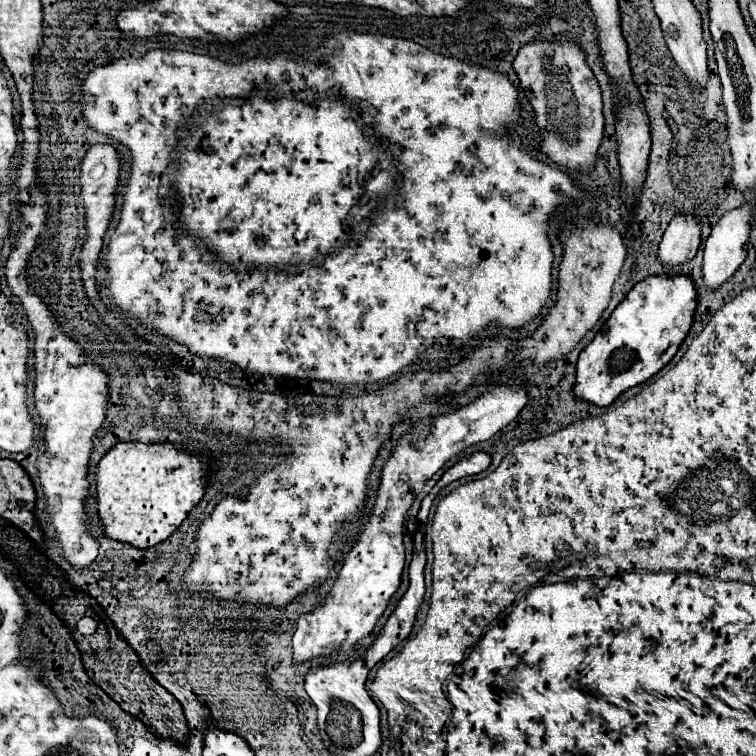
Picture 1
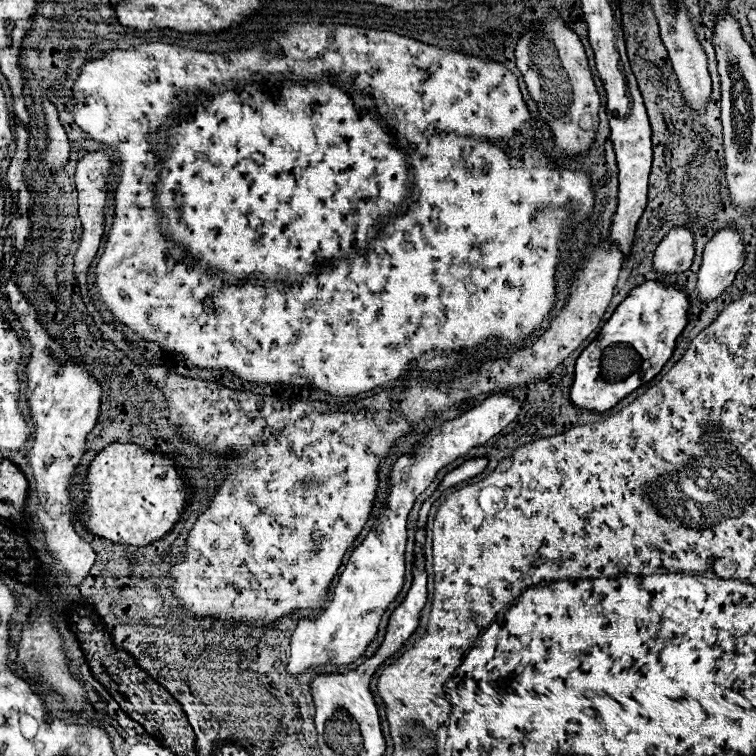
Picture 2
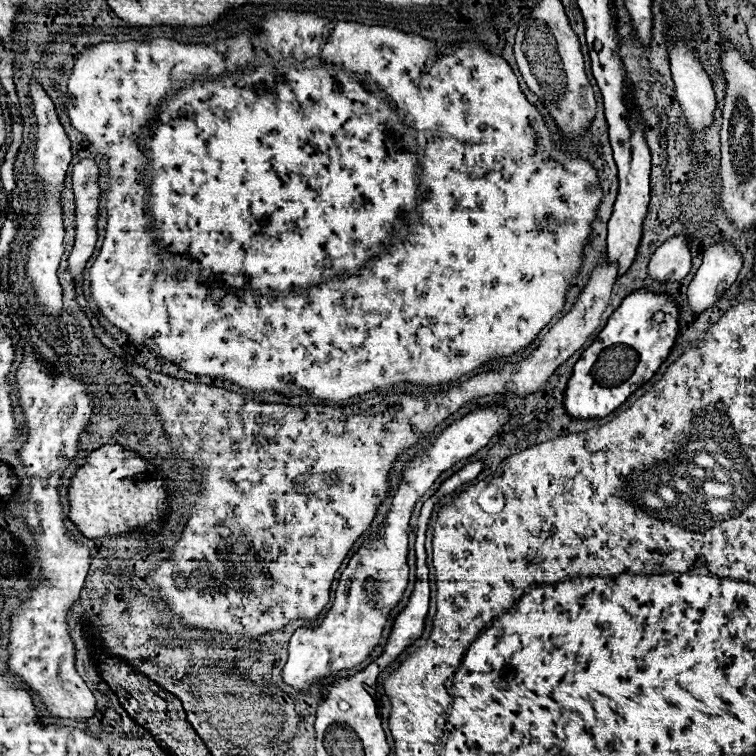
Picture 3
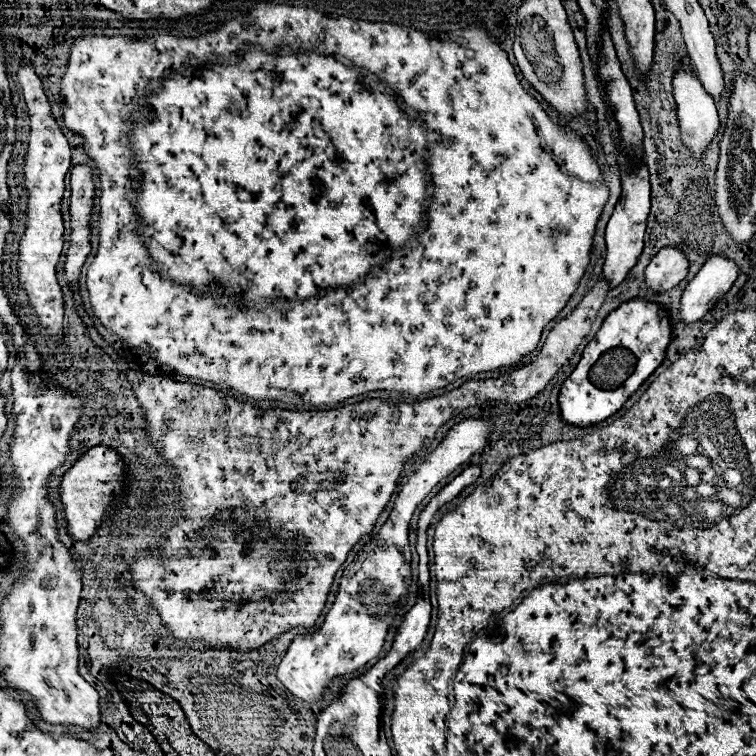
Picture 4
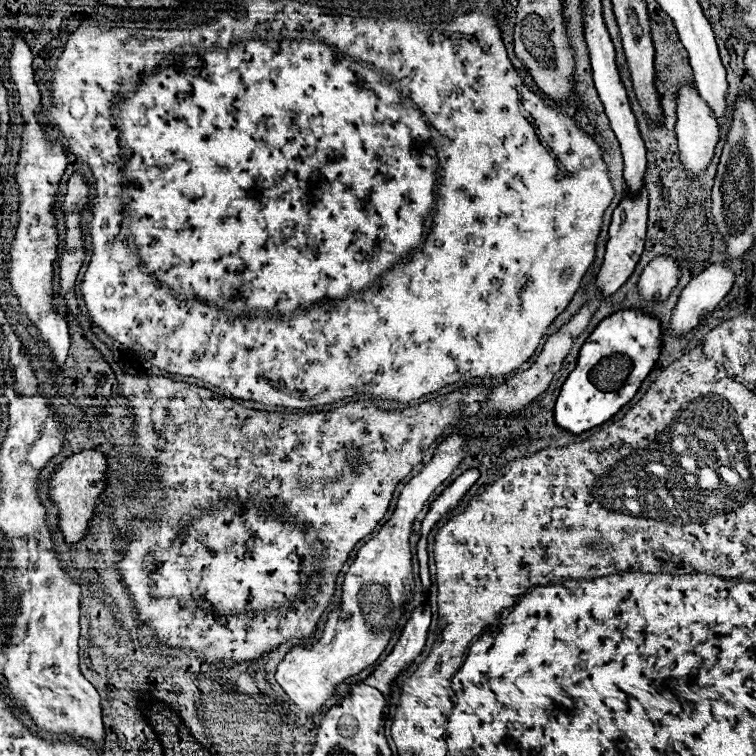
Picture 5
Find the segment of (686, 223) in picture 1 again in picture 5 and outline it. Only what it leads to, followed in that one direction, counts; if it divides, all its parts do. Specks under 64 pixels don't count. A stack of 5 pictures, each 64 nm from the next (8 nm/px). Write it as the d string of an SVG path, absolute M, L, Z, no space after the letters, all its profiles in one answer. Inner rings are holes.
M672 256L654 258L642 272L638 290L644 300L666 300L672 288L678 284L682 272L680 262Z

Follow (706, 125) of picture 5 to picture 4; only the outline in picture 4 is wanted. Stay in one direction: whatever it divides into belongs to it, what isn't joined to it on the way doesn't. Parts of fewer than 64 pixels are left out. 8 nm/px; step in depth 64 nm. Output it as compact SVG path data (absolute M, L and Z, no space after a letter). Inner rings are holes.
M678 66L674 72L674 98L678 104L678 120L680 120L680 130L682 130L682 140L684 144L690 148L694 158L702 158L702 154L706 152L706 146L710 144L712 136L718 130L718 114L716 114L716 104L712 100L712 96L704 90L702 82L698 80L696 72L692 68L684 68Z

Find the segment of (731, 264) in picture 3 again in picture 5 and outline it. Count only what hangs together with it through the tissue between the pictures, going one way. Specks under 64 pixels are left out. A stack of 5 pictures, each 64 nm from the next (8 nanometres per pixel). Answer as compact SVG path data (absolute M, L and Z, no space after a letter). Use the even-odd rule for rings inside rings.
M710 264L682 290L682 296L674 308L670 330L680 336L698 326L730 292L734 284L734 272L726 264Z

